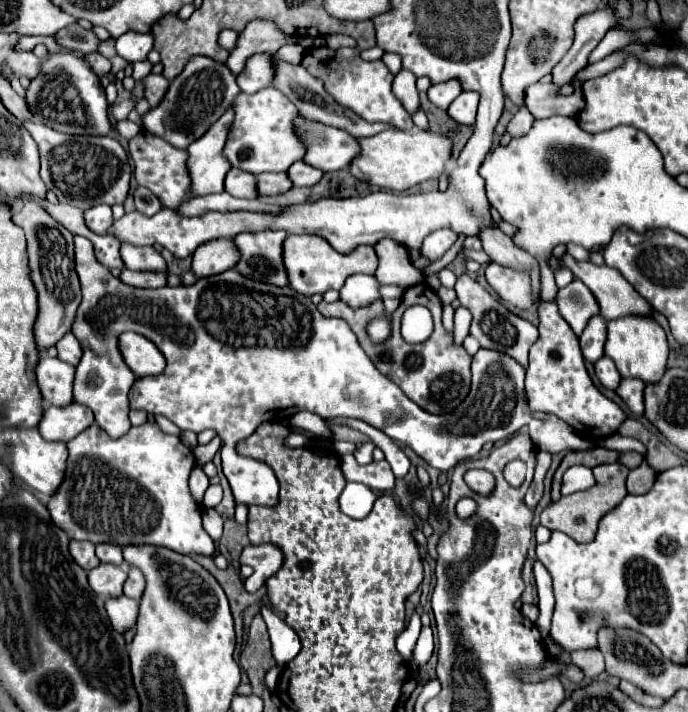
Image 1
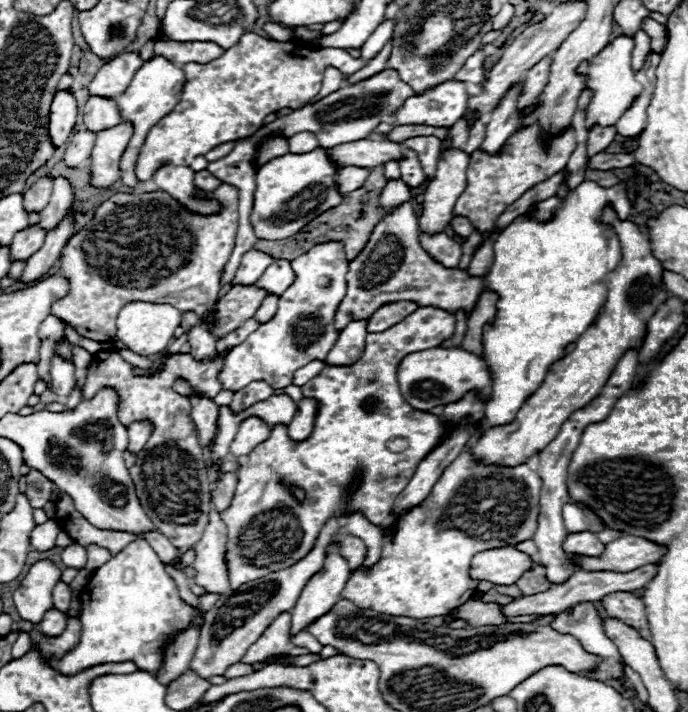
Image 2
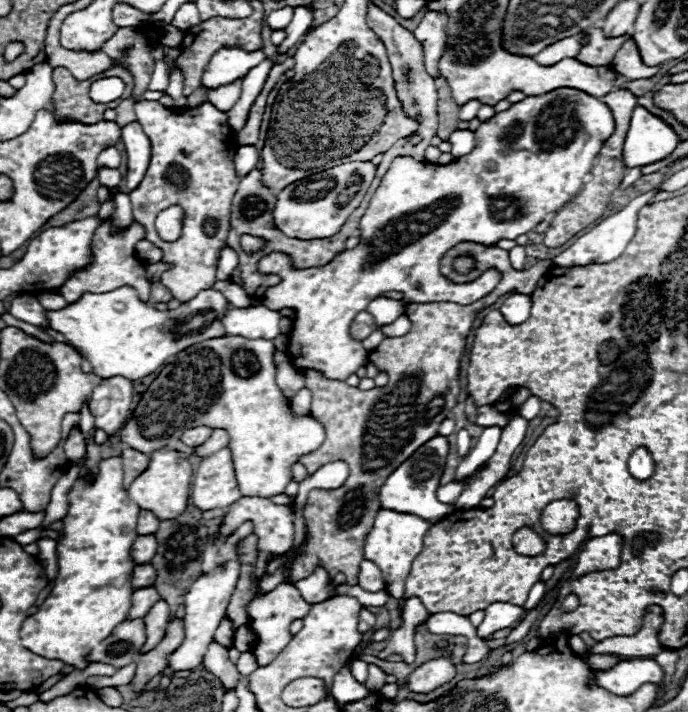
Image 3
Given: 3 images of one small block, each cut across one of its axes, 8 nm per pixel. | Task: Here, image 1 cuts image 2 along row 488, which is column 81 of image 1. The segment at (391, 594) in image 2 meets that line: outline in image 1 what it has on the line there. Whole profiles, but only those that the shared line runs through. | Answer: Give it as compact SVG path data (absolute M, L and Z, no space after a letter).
M156 422L132 426L122 438L112 440L96 424L88 426L74 440L68 442L68 468L58 490L48 498L46 508L52 522L64 530L72 540L88 540L92 544L152 544L164 546L180 554L214 556L214 540L202 528L202 508L188 492L188 476L196 466L194 454L180 442L178 436L164 434Z

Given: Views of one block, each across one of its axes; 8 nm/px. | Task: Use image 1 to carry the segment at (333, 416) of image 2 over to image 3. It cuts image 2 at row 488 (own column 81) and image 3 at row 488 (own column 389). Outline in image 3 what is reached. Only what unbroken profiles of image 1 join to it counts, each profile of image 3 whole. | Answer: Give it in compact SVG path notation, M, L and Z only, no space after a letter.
M436 436L430 442L426 442L422 448L418 448L418 452L414 452L402 466L398 466L386 478L386 484L382 484L382 488L378 490L380 508L402 514L416 514L424 520L430 520L432 524L448 516L454 510L454 506L442 504L436 498L436 488L440 486L440 476L444 472L446 456L448 456L448 438L444 436Z

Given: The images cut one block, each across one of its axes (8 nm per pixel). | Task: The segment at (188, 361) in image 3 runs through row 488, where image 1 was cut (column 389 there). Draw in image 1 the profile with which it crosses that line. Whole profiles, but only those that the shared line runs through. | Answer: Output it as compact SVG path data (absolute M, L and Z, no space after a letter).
M384 242L376 244L376 254L380 258L380 266L376 270L376 278L380 284L398 284L398 286L412 286L424 282L424 276L412 266L408 252L398 242Z

